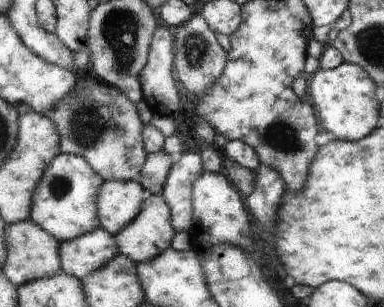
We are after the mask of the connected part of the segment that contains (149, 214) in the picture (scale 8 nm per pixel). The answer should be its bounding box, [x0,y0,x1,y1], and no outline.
[116,194,177,264]

